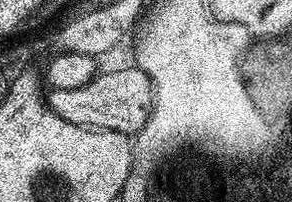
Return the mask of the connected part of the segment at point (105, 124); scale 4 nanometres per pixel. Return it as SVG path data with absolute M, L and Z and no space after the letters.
M130 65L124 70L96 73L95 78L89 80L89 84L81 84L81 88L48 89L45 94L47 106L61 116L61 120L69 120L69 124L77 124L86 130L112 130L134 136L149 120L155 89L144 70L138 65Z

